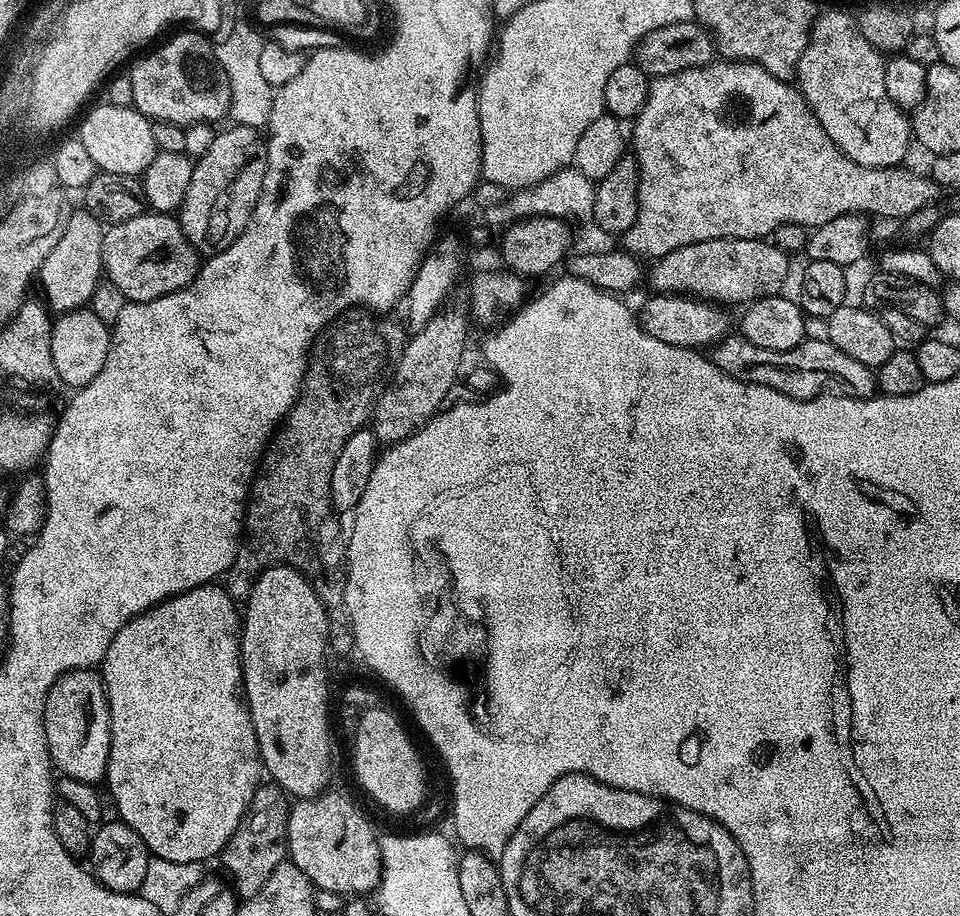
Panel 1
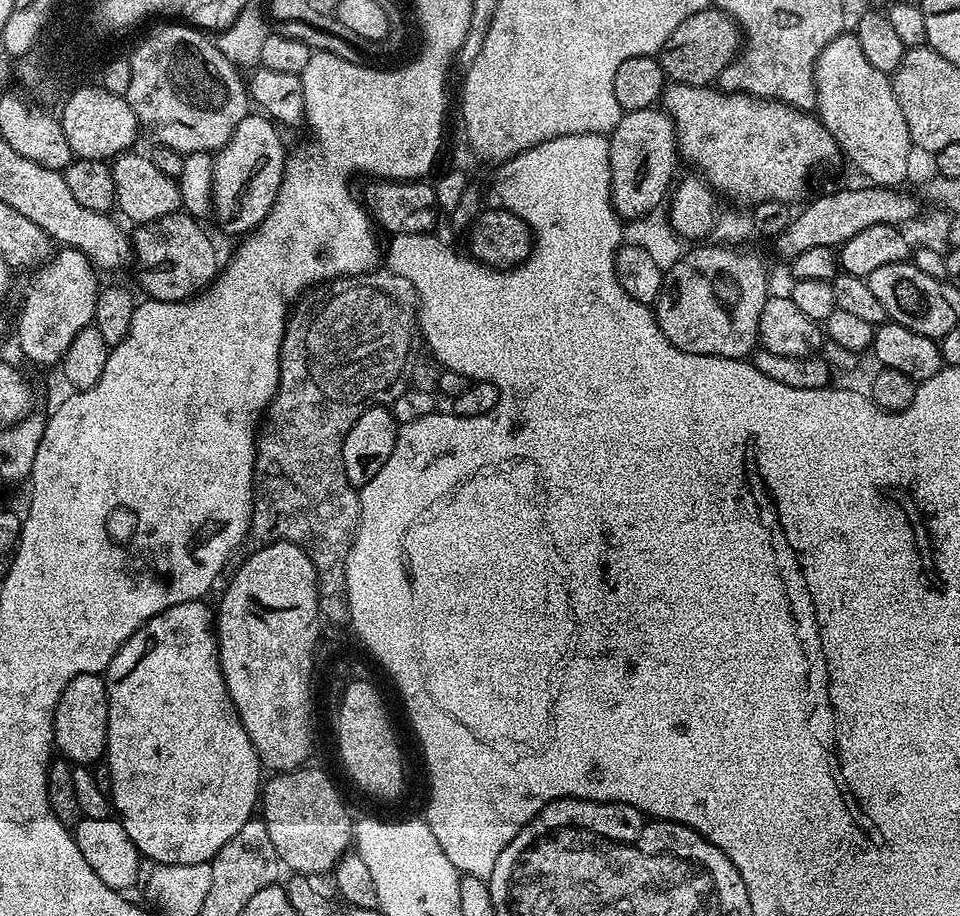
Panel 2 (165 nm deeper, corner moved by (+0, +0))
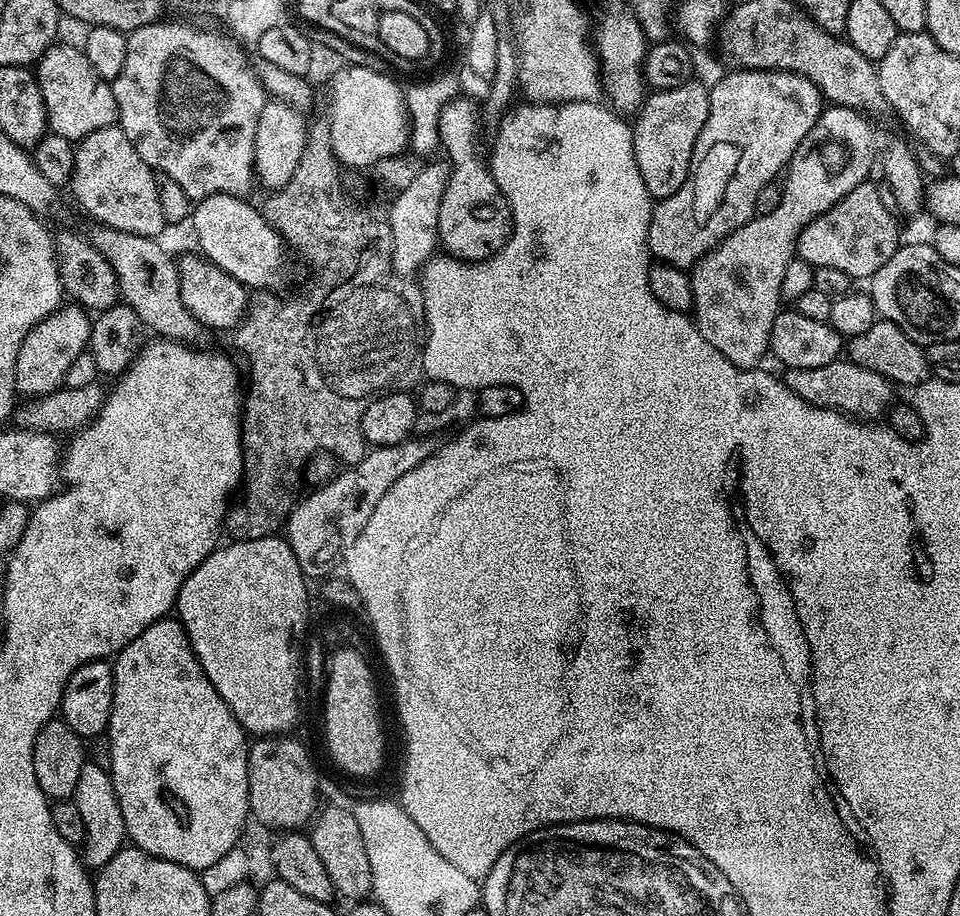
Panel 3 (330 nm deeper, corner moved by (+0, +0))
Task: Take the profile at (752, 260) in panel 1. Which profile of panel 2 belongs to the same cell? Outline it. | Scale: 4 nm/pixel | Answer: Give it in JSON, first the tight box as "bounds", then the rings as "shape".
{"bounds":[774,186,918,258],"shape":[[[867,186],[868,188],[844,188],[841,192],[832,192],[829,196],[820,196],[817,198],[813,204],[808,204],[804,208],[804,212],[797,211],[795,215],[792,217],[792,221],[790,222],[790,226],[785,230],[785,232],[775,239],[774,244],[776,244],[776,248],[781,252],[785,258],[791,258],[797,256],[798,254],[802,254],[802,250],[810,250],[814,246],[826,246],[827,248],[835,249],[837,246],[845,244],[847,240],[850,238],[854,238],[854,234],[862,234],[862,230],[870,230],[870,226],[882,226],[883,224],[895,224],[897,226],[901,226],[907,220],[914,219],[918,216],[918,210],[916,210],[916,200],[911,196],[908,192],[900,192],[904,190],[897,190],[892,186]]]}

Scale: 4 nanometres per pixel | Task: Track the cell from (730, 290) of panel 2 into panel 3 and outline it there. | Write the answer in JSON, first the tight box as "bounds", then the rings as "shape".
{"bounds":[691,105,874,368],"shape":[[[831,105],[823,109],[814,130],[807,136],[800,150],[792,156],[786,170],[786,182],[782,184],[778,210],[767,215],[757,215],[748,220],[738,230],[734,230],[724,241],[707,252],[691,269],[693,302],[696,329],[721,352],[734,366],[756,368],[771,349],[770,334],[773,332],[774,318],[781,309],[781,286],[786,268],[796,256],[797,239],[802,230],[817,217],[832,209],[842,198],[858,185],[869,179],[874,164],[874,132],[871,121],[855,108]]]}

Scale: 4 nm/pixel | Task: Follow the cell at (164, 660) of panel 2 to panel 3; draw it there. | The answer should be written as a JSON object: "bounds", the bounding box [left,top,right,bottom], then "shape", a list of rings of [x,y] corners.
{"bounds":[106,619,250,870],"shape":[[[179,619],[155,620],[145,632],[138,634],[138,638],[134,638],[134,642],[127,644],[115,657],[112,677],[114,678],[114,698],[106,741],[108,740],[108,756],[112,759],[112,764],[110,763],[112,785],[114,794],[118,794],[118,806],[122,806],[122,822],[127,839],[135,847],[146,850],[146,854],[166,858],[166,862],[178,862],[178,866],[186,866],[193,870],[203,870],[206,866],[214,866],[214,862],[218,862],[222,854],[226,854],[231,848],[241,843],[240,835],[244,832],[244,823],[249,823],[250,820],[248,811],[249,737],[243,726],[234,718],[230,706],[226,706],[218,690],[214,690],[210,678],[206,678]]]}

